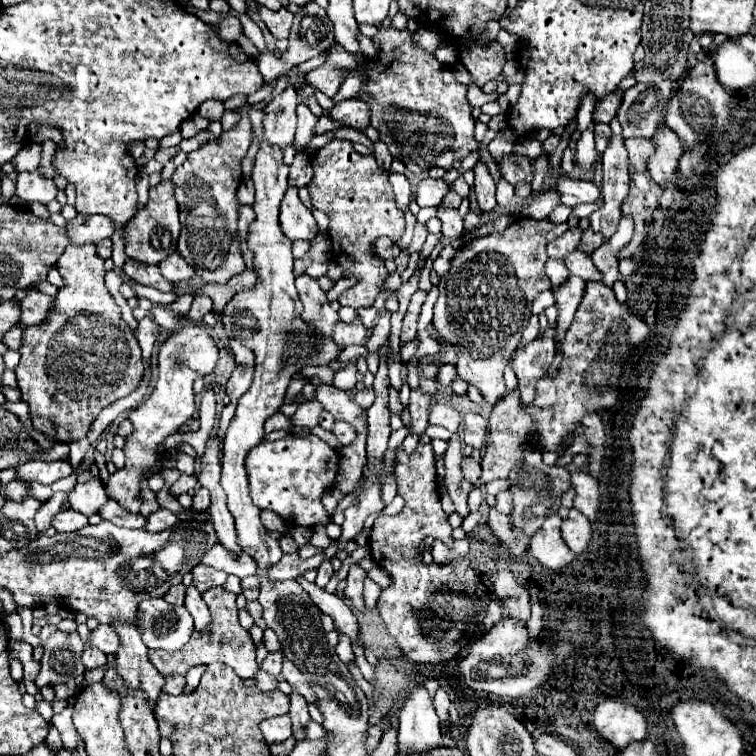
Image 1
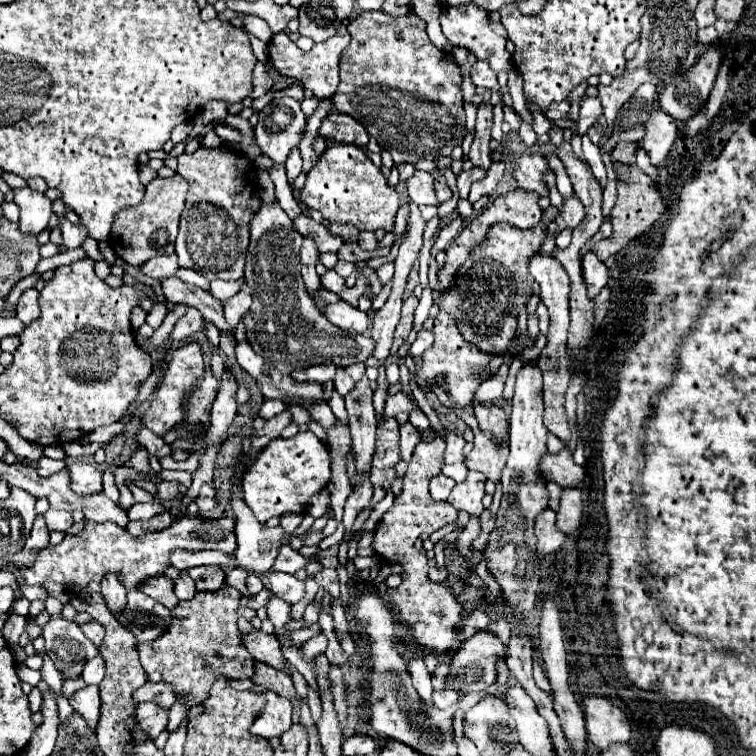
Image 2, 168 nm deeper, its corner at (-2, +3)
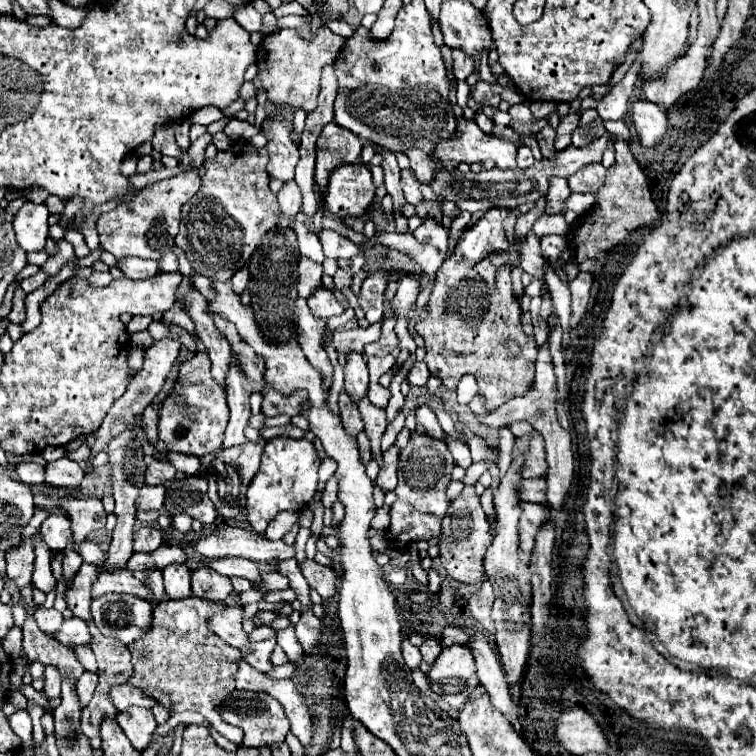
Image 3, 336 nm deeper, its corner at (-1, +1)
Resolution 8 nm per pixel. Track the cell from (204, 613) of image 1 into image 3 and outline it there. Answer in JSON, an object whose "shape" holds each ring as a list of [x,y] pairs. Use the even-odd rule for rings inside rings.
{"shape":[[[174,564],[174,566],[166,566],[162,570],[164,574],[164,588],[166,594],[174,600],[186,598],[192,594],[190,590],[190,568],[186,564]]]}

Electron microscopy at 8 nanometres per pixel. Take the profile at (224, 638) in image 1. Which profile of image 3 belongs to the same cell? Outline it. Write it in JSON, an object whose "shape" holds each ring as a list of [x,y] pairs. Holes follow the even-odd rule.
{"shape":[[[196,596],[154,604],[154,622],[150,624],[150,634],[128,644],[134,666],[134,674],[130,676],[128,684],[140,688],[170,714],[184,710],[204,714],[224,738],[238,744],[242,742],[242,730],[224,723],[216,712],[226,694],[234,690],[232,674],[236,672],[236,662],[240,660],[240,652],[234,650],[234,646],[222,642],[208,630],[208,618],[222,608],[224,604],[214,604]]]}

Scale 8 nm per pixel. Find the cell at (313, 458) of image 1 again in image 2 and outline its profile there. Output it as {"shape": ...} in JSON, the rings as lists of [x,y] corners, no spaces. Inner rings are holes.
{"shape":[[[299,432],[293,438],[275,438],[267,444],[253,464],[247,468],[243,478],[243,498],[253,510],[259,522],[273,516],[283,516],[287,512],[303,514],[309,500],[321,492],[331,480],[331,452],[325,442],[321,442],[313,432]]]}

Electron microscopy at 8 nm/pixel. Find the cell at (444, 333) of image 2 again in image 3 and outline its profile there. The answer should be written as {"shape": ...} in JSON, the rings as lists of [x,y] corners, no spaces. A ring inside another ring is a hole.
{"shape":[[[492,208],[460,236],[454,252],[436,272],[434,288],[428,300],[428,316],[416,324],[416,332],[424,338],[424,362],[430,374],[442,378],[448,390],[454,390],[466,372],[474,374],[478,394],[484,398],[484,406],[488,410],[494,410],[510,398],[522,396],[530,390],[538,354],[534,338],[524,334],[520,324],[522,310],[512,292],[510,266],[502,266],[502,270],[498,270],[494,286],[486,286],[486,282],[482,282],[482,278],[474,272],[474,266],[482,262],[482,258],[492,252],[502,254],[502,250],[508,250],[508,240],[502,230],[506,214],[506,208]],[[508,338],[519,346],[518,358],[510,358],[506,354],[504,342]]]}

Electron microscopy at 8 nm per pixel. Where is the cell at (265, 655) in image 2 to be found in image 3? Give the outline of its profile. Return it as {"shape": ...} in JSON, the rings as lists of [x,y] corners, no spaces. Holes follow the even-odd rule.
{"shape":[[[226,606],[226,610],[220,610],[218,614],[214,614],[214,618],[210,618],[208,626],[214,634],[218,634],[230,646],[240,648],[242,652],[248,652],[246,644],[250,640],[248,640],[248,634],[242,630],[242,610],[240,608]]]}

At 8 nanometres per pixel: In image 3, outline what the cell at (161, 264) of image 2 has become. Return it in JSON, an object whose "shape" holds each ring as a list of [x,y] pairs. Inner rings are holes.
{"shape":[[[118,258],[116,264],[126,278],[132,280],[144,280],[144,278],[152,278],[154,274],[158,274],[158,262],[154,260],[142,260],[142,258]]]}

